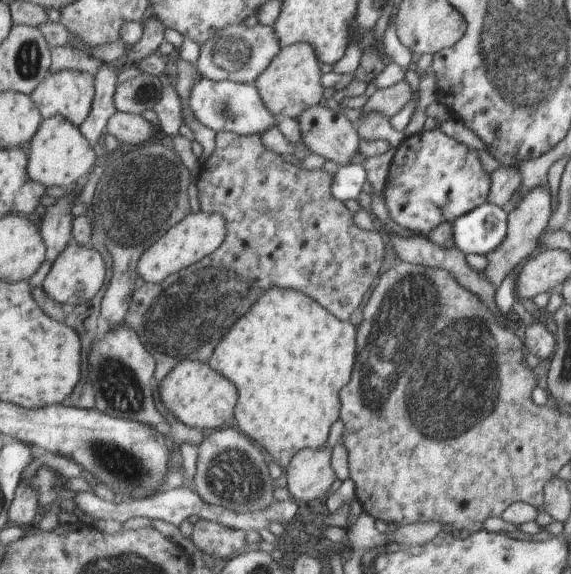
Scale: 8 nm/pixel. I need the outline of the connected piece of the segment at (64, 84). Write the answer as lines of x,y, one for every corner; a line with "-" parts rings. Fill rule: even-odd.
65,69
65,71
59,71
59,73
51,71
43,85
39,85
31,97
39,106
39,109
42,109
45,119
63,115
69,121
73,121
76,126
81,127
87,121
87,115
91,111
95,97
94,76
87,71
77,71
77,69

